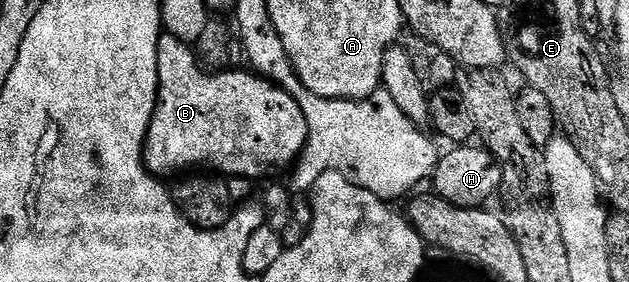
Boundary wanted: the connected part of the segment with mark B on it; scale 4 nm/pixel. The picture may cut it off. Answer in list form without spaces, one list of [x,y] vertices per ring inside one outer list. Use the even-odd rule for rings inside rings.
[[[168,34],[162,35],[157,47],[157,105],[145,139],[145,167],[154,176],[166,178],[172,172],[184,173],[186,170],[196,169],[193,168],[196,164],[206,164],[209,167],[206,169],[220,170],[229,178],[273,176],[285,167],[288,169],[296,165],[298,156],[309,141],[307,118],[303,118],[299,102],[295,102],[291,94],[287,94],[264,76],[249,70],[237,71],[241,70],[206,70],[198,53],[184,40]]]

